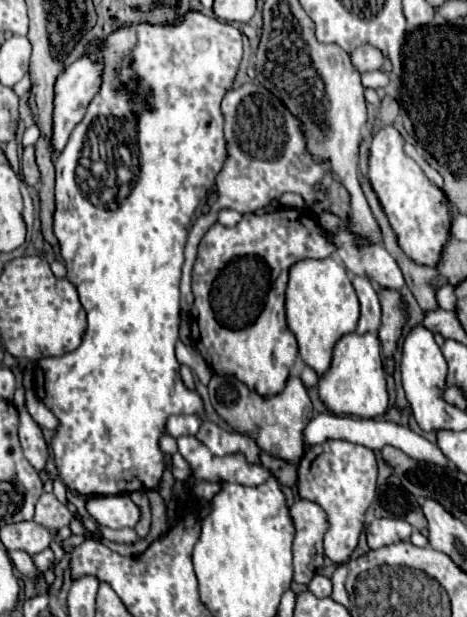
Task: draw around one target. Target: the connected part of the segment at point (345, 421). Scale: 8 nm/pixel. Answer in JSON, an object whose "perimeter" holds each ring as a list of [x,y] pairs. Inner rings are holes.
{"perimeter":[[[325,412],[325,414],[319,414],[317,418],[313,418],[305,428],[305,448],[311,444],[321,444],[325,440],[333,440],[333,438],[349,440],[349,442],[367,446],[371,450],[381,450],[383,446],[391,444],[391,446],[407,452],[407,456],[411,456],[415,460],[427,460],[433,464],[443,464],[443,468],[449,466],[449,460],[441,454],[441,450],[435,444],[431,444],[423,436],[411,432],[407,426],[399,426],[399,424],[387,422],[387,420],[353,420],[353,418],[341,418],[341,416]]]}

